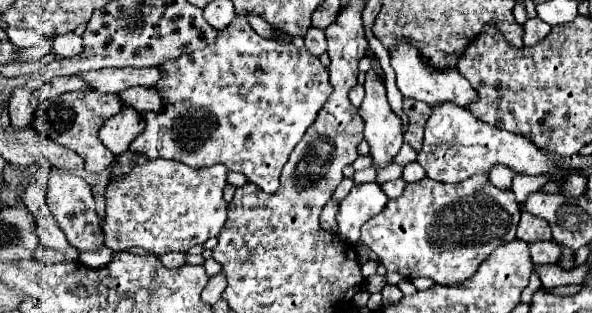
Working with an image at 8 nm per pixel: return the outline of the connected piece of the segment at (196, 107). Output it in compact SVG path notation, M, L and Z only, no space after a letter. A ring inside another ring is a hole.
M237 16L225 30L219 32L215 44L183 54L173 62L161 66L167 78L159 80L159 92L167 100L167 108L159 114L145 112L147 128L133 140L131 148L119 154L113 162L111 174L121 176L131 170L133 152L143 152L147 158L171 158L183 160L191 168L203 168L211 164L225 164L231 172L241 172L249 182L257 184L265 192L279 188L279 174L285 166L291 150L303 138L305 130L313 124L317 112L323 108L333 88L329 84L329 72L311 56L305 48L287 44L273 38L259 36L243 16Z

